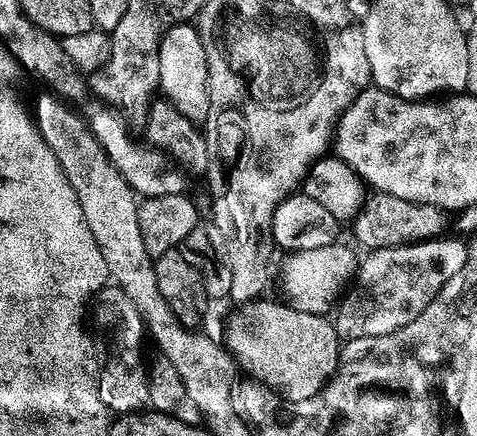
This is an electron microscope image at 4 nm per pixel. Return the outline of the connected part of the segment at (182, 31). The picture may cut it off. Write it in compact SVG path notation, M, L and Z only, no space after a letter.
M180 24L169 28L163 34L159 45L159 59L161 60L161 80L159 90L166 101L181 112L190 122L206 123L209 116L209 64L205 56L205 44L199 37L199 31L191 24Z

